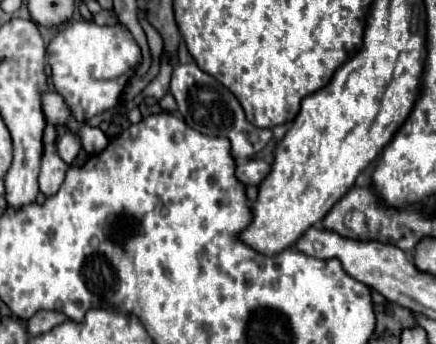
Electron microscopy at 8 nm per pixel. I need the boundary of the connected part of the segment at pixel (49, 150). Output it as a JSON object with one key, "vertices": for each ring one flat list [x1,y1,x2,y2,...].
{"vertices":[[45,144,45,152,43,152,43,164,41,164,41,174,39,174,39,190,45,196,51,196,59,190,59,186,63,184,65,172,67,172,67,164,61,160,61,156,57,154,55,144]]}

